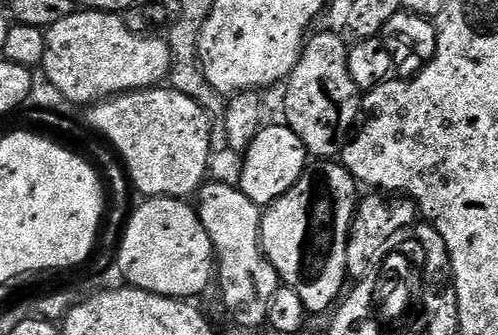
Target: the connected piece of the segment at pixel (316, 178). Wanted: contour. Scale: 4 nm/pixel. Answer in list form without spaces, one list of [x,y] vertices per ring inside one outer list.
[[[327,160],[319,164],[316,170],[308,169],[288,194],[266,207],[261,218],[263,253],[271,261],[281,282],[283,278],[282,285],[295,290],[312,315],[332,309],[340,299],[339,289],[348,279],[348,250],[345,245],[345,235],[338,228],[341,198],[359,198],[358,185],[346,166],[335,160]]]

